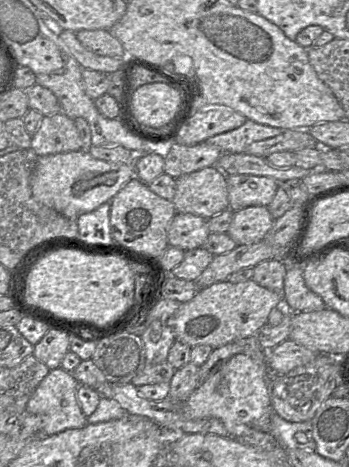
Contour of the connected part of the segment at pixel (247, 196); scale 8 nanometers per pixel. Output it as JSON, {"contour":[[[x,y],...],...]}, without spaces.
{"contour":[[[247,174],[227,175],[229,209],[233,212],[249,206],[268,206],[279,182],[267,176]]]}

